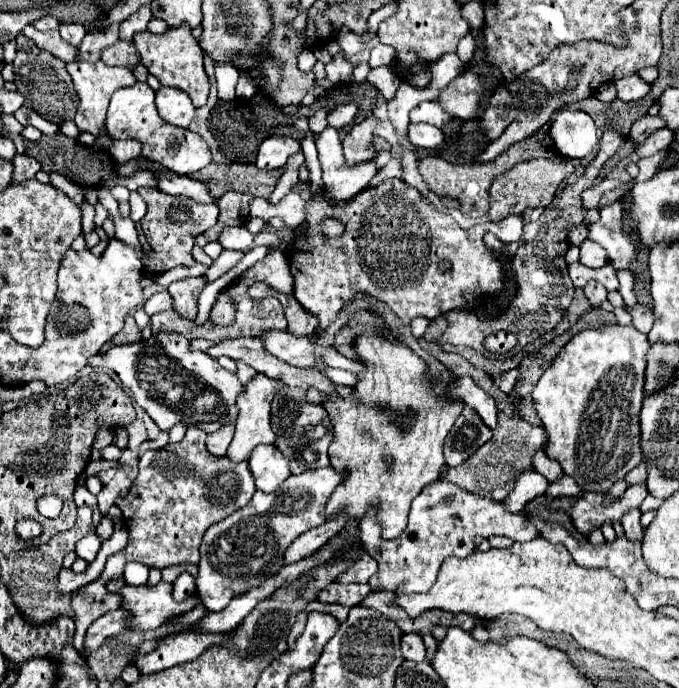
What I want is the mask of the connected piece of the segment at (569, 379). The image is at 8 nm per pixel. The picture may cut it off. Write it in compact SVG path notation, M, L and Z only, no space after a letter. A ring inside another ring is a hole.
M613 325L613 327L599 327L599 329L589 329L589 331L581 331L577 333L563 349L561 353L553 359L551 367L543 373L543 377L539 379L539 383L533 389L533 405L535 411L539 415L539 419L543 421L543 427L547 431L547 443L545 443L545 455L549 459L555 459L561 467L563 473L573 477L577 481L577 485L583 491L595 491L595 493L605 493L607 489L611 489L613 483L621 481L635 465L639 465L643 461L641 455L641 429L639 429L639 411L641 411L641 403L643 403L643 375L645 375L645 353L649 349L649 341L647 335L637 331L635 327L623 327L623 325Z

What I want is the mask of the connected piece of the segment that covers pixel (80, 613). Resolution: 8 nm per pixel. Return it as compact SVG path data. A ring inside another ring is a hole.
M189 427L185 437L179 443L169 445L169 449L155 449L155 451L143 453L139 457L139 477L133 481L127 497L115 499L115 505L123 511L123 521L125 521L125 527L129 531L129 543L127 543L125 551L113 553L107 559L103 575L93 585L87 585L79 595L73 595L73 599L71 599L71 605L73 605L75 615L77 615L77 619L75 619L75 625L77 625L75 649L81 653L85 661L87 661L87 655L83 653L83 649L85 649L83 643L85 643L87 627L97 617L101 617L103 613L118 609L121 605L121 597L114 596L114 594L107 591L105 583L111 581L111 579L121 577L125 563L139 561L139 563L143 563L147 567L157 567L157 569L163 569L163 567L169 567L169 565L175 565L175 563L183 563L183 561L185 563L199 563L199 545L201 545L203 533L213 523L217 523L217 521L225 519L227 515L231 515L233 511L245 507L251 501L253 493L257 491L255 483L253 483L253 475L251 475L247 463L233 463L227 457L211 455L205 449L205 439L207 439L205 431L199 431L197 427Z

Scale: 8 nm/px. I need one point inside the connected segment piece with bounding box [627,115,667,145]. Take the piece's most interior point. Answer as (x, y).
(644, 126)

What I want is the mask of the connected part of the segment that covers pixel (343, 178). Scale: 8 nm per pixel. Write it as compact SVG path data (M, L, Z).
M327 127L317 139L319 161L323 169L325 195L333 199L333 203L343 203L355 197L367 183L375 177L375 161L349 165L343 155L342 140L339 131Z

